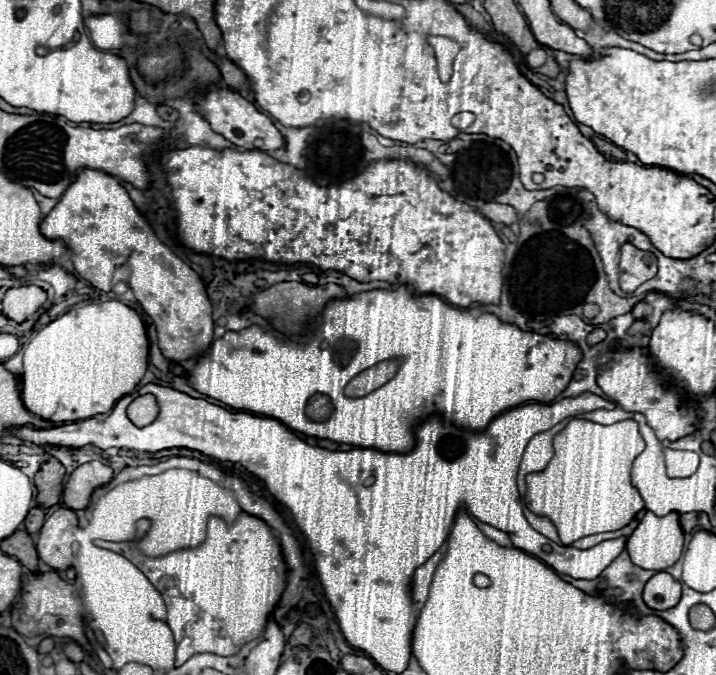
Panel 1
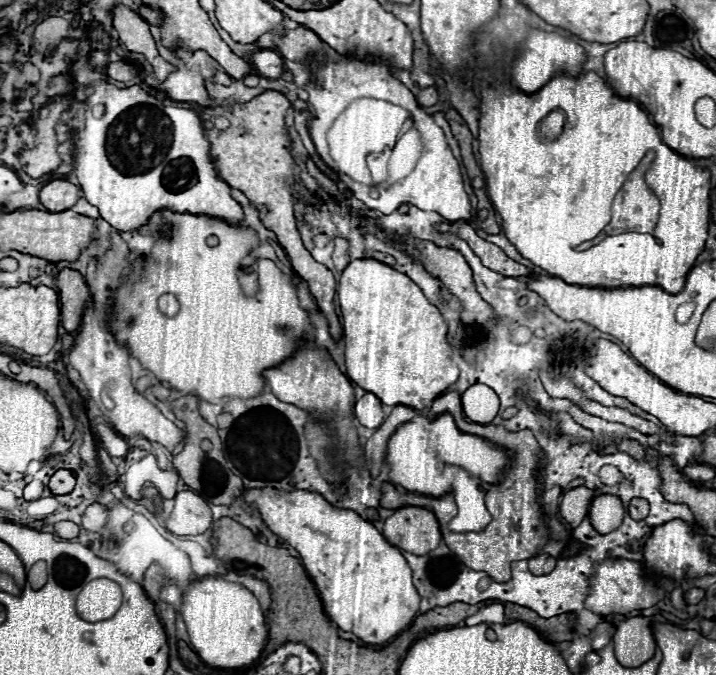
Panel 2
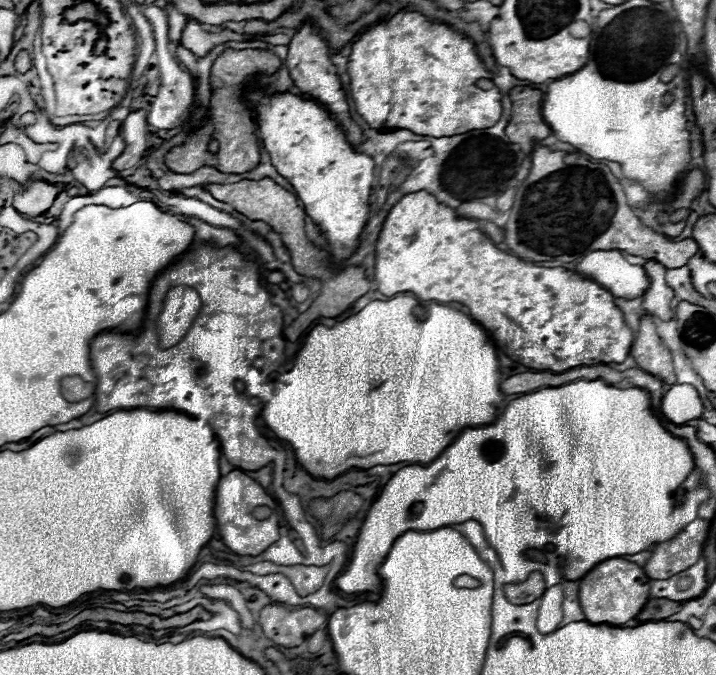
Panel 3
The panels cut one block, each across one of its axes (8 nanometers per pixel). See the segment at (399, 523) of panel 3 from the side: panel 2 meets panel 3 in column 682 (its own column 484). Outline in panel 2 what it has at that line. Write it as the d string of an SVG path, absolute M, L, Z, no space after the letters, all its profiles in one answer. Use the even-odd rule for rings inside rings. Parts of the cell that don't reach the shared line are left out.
M442 414L430 424L422 426L418 422L402 424L388 442L386 462L390 464L390 480L394 484L404 486L408 492L420 492L428 496L446 494L452 484L444 474L446 464L464 466L468 474L478 476L486 484L496 484L502 468L506 468L506 452L502 448L494 448L494 444L486 444L486 440L478 440L478 436L466 436L460 432L450 414Z

